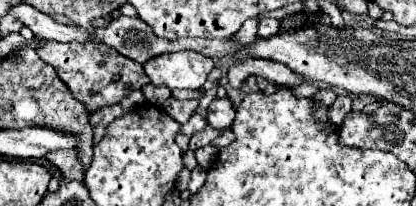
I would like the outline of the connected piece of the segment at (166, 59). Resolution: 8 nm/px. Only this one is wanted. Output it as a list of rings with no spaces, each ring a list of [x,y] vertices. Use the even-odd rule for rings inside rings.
[[[173,52],[151,58],[143,64],[151,84],[175,88],[201,88],[213,68],[213,60],[199,52]]]

